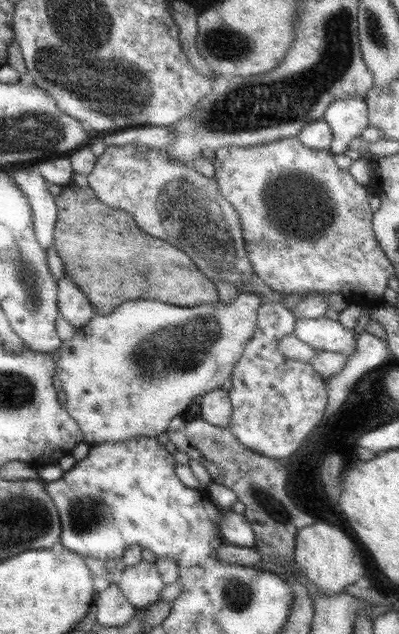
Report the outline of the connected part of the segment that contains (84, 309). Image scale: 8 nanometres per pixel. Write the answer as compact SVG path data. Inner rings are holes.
M69 275L59 280L61 317L76 328L87 325L96 314L87 295L71 281Z

